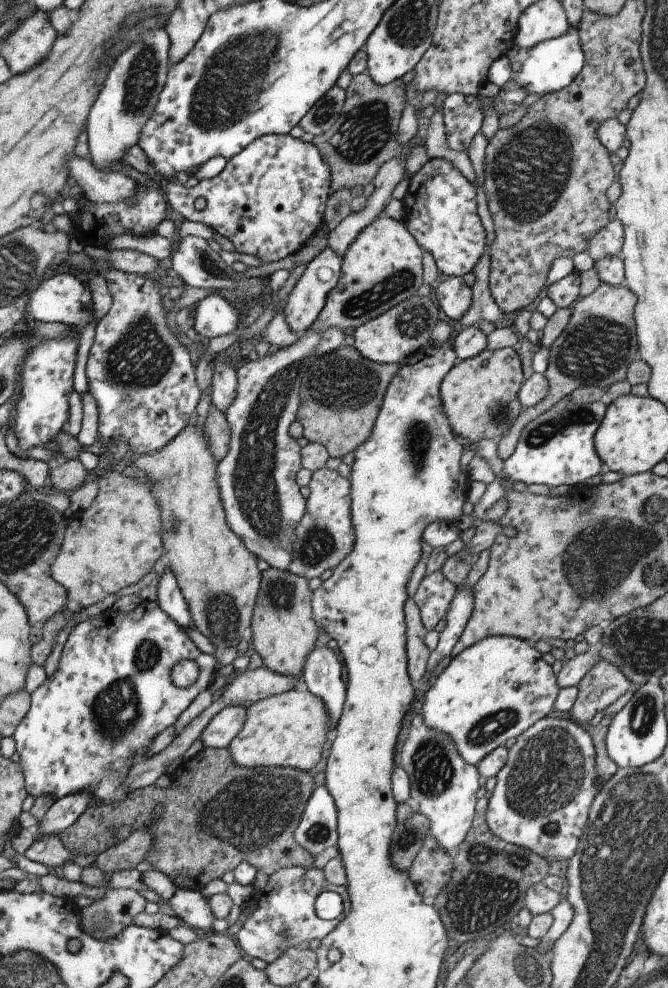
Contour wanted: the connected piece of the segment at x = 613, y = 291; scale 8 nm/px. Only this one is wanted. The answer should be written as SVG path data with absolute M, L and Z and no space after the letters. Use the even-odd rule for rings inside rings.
M601 283L593 292L577 299L571 305L569 310L572 313L563 332L548 348L548 363L544 377L547 379L549 392L535 406L519 412L507 434L496 442L496 453L501 461L513 453L519 434L527 423L546 412L558 400L567 397L572 390L577 387L599 387L605 393L613 382L626 380L627 366L637 358L633 306L635 296L627 288L605 283Z

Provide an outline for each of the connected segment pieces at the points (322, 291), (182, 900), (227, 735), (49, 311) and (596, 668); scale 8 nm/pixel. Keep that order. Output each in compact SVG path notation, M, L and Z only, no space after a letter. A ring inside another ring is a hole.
M326 246L306 264L300 278L288 294L287 302L282 311L285 322L293 334L299 335L305 329L309 329L321 312L329 291L334 284L337 284L341 261L342 256Z
M176 889L168 903L176 918L181 920L183 925L205 930L206 933L212 932L211 920L215 918L199 890L193 892L190 889Z
M247 704L227 705L215 713L200 732L203 747L223 748L238 735L246 717Z
M69 270L66 273L55 274L38 284L33 292L30 292L26 302L26 318L37 320L37 322L58 322L68 324L76 329L78 335L78 347L75 351L75 362L72 374L72 388L77 392L79 397L88 390L87 381L84 375L84 366L88 355L89 347L93 342L94 326L96 318L91 302L91 291L84 283L86 280L81 272Z
M601 658L576 684L578 695L571 709L570 718L586 726L595 712L613 704L630 688L630 680L609 660Z

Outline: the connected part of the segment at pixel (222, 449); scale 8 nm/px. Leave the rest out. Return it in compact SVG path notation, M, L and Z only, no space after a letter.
M211 394L208 399L210 402L207 409L208 416L205 417L202 431L207 449L213 460L217 462L227 452L230 430L225 416L211 402Z

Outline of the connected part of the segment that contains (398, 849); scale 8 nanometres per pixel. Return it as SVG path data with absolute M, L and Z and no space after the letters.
M419 811L413 812L394 828L389 852L396 869L407 872L424 838L430 834L429 819Z

